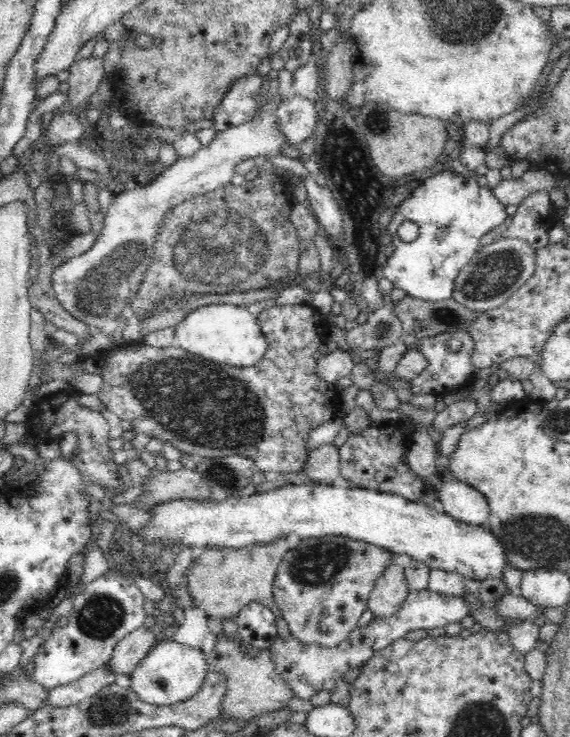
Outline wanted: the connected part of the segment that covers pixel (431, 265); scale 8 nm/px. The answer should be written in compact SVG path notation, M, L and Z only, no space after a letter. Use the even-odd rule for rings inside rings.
M449 170L421 180L418 187L396 207L396 212L385 231L388 241L394 244L394 252L387 259L388 264L384 265L383 276L392 281L396 288L405 290L407 296L412 298L434 302L452 299L455 278L478 252L481 247L479 240L507 218L509 217L506 214L506 205L494 197L490 188L479 186L476 178L466 178ZM406 220L416 222L419 226L419 235L411 242L401 241L396 233L398 226Z

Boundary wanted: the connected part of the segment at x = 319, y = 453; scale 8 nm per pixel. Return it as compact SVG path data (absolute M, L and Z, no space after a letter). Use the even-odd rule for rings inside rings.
M322 444L308 455L304 477L316 483L332 485L340 475L340 449L333 444Z

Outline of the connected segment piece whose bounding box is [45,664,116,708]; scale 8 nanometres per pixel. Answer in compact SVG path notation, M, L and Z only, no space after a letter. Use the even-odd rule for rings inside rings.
M105 664L95 671L84 674L77 681L49 688L45 704L52 708L77 705L78 702L86 700L89 696L94 696L105 686L114 683L114 680L116 680L114 676L114 671Z

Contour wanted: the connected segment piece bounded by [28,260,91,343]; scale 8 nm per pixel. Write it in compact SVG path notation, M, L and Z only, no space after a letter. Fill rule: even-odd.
M46 260L40 268L40 274L36 277L35 283L28 290L30 304L40 310L46 322L54 324L54 328L63 328L74 334L80 343L86 342L90 336L90 327L81 320L74 318L55 297L51 275L56 266L52 260Z

